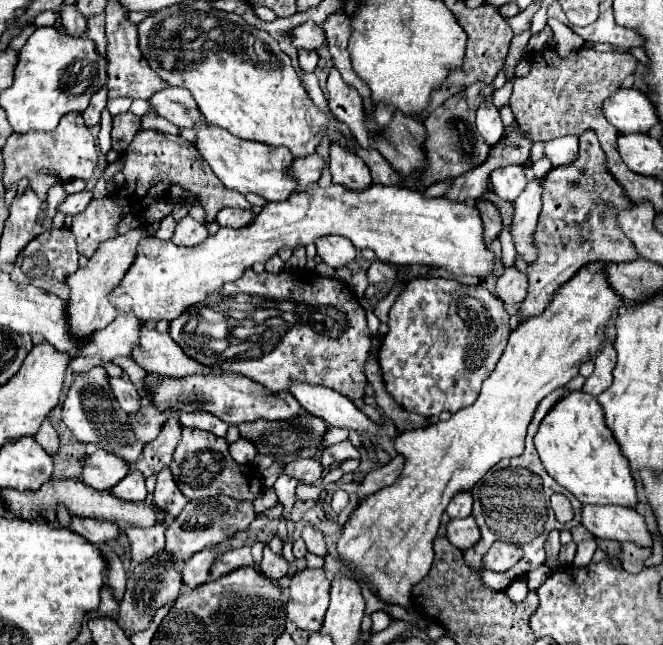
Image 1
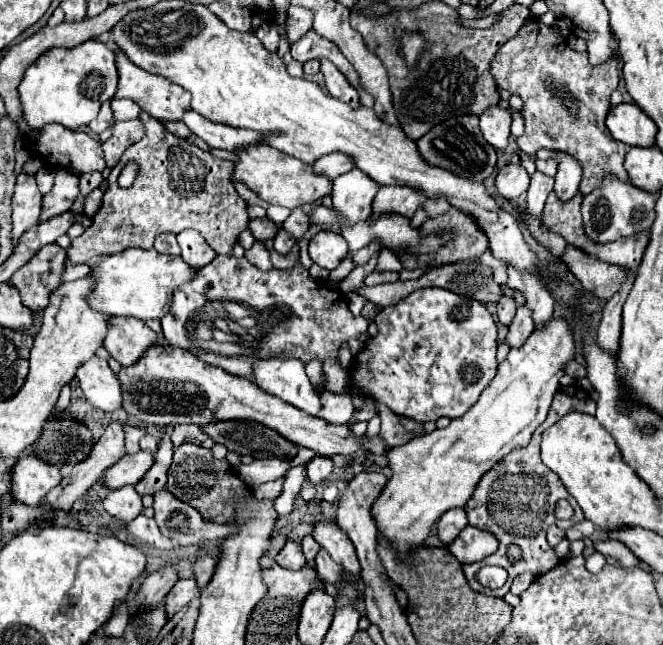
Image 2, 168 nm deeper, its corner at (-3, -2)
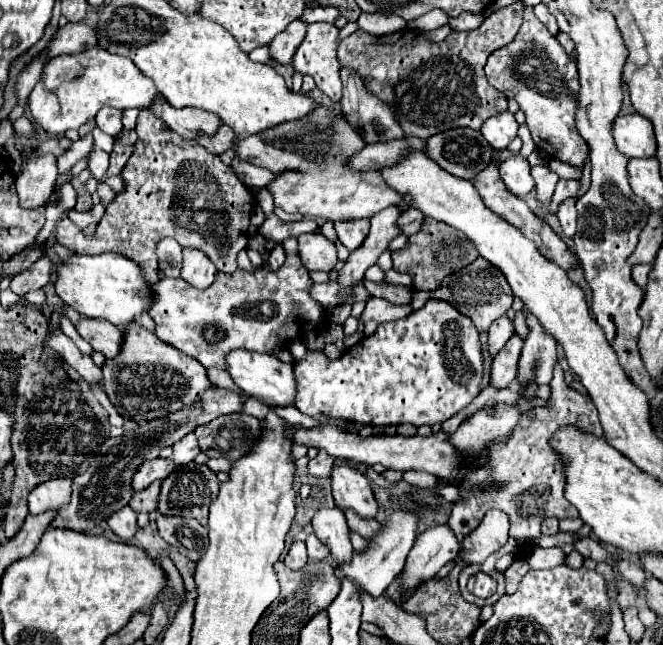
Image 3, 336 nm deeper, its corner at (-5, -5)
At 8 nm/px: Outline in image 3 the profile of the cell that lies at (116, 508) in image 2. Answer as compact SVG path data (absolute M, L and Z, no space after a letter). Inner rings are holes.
M124 505L122 511L108 517L108 525L120 539L130 541L138 529L136 517L138 517L138 513L134 513L134 509L130 505Z

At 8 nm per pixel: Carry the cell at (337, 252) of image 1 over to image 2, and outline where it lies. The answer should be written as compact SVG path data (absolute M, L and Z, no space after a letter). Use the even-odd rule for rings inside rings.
M318 232L316 236L312 236L308 248L312 262L326 270L334 270L340 264L342 256L348 252L344 238L334 232Z

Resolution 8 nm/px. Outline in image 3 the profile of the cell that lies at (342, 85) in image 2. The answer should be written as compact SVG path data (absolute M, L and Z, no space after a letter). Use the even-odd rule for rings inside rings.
M310 23L308 33L298 47L292 65L302 75L312 75L316 85L332 99L340 101L342 81L340 63L336 57L338 27L332 23Z

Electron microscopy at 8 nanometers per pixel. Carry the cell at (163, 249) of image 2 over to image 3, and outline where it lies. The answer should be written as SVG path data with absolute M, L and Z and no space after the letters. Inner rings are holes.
M164 237L158 247L156 247L156 255L158 255L158 267L166 277L180 277L180 269L182 269L182 247L178 245L178 241L174 241L172 237Z

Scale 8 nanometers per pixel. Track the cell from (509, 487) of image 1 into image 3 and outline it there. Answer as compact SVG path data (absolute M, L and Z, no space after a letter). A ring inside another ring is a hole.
M554 365L554 379L550 381L552 387L552 395L550 395L550 409L534 409L536 421L522 421L518 425L518 429L514 429L510 441L506 445L496 443L494 449L490 449L490 457L486 461L484 467L474 469L474 473L470 473L470 477L464 477L464 481L458 485L458 493L460 493L460 501L454 503L452 507L452 515L448 525L450 527L478 527L482 517L486 515L486 511L492 507L492 501L498 501L496 505L502 507L502 511L508 515L510 519L510 539L508 545L504 545L498 553L490 555L488 561L484 561L482 565L470 565L464 567L460 571L460 593L466 601L484 607L484 605L494 605L500 595L506 595L506 585L502 585L502 581L506 581L504 573L500 569L496 569L496 561L504 555L518 555L518 557L528 557L528 553L534 549L534 539L540 537L540 527L542 521L548 517L556 517L556 519L576 519L578 511L566 501L564 497L564 475L562 475L562 463L560 457L550 449L548 439L552 435L552 431L556 431L558 427L570 423L570 425L578 425L580 429L594 433L594 435L602 435L602 425L598 421L598 413L596 407L592 403L590 397L584 397L582 393L570 389L564 381L564 371L560 369L560 365ZM478 573L490 573L498 579L498 591L488 597L488 599L480 599L474 597L468 589L466 583L468 579Z

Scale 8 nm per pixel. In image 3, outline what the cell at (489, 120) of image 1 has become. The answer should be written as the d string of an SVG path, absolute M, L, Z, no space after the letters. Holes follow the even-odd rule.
M502 111L490 119L484 121L482 125L482 135L494 149L506 149L506 145L516 137L518 123L510 111Z

